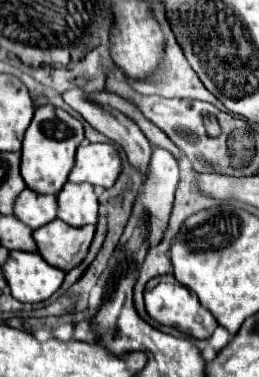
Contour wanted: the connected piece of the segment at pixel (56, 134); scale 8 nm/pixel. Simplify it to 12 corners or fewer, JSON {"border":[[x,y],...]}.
{"border":[[51,104],[25,132],[21,176],[57,194],[75,164],[83,124]]}

